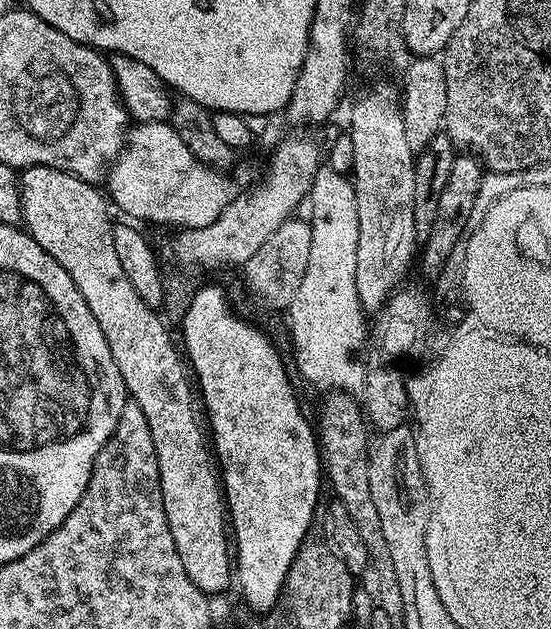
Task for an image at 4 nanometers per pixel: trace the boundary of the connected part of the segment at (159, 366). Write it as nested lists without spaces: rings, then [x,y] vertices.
[[[33,165],[29,169],[20,170],[19,184],[21,220],[25,232],[35,239],[35,243],[39,243],[39,247],[43,247],[43,251],[47,251],[47,255],[51,255],[51,259],[55,259],[55,263],[59,263],[59,267],[63,267],[63,271],[67,271],[67,275],[71,275],[71,283],[75,283],[75,287],[79,287],[79,295],[83,295],[83,299],[87,299],[87,307],[91,307],[91,315],[95,315],[95,323],[99,323],[99,328],[103,331],[103,339],[107,339],[107,347],[111,347],[111,359],[115,359],[115,369],[119,371],[119,375],[123,379],[125,392],[139,407],[139,411],[143,411],[143,415],[147,418],[147,427],[151,427],[151,443],[155,443],[155,459],[159,463],[159,475],[161,476],[163,511],[167,515],[167,523],[171,527],[171,539],[175,539],[175,551],[179,551],[179,559],[183,559],[183,567],[187,570],[187,579],[191,579],[191,583],[195,583],[195,587],[202,589],[206,595],[224,594],[229,589],[227,588],[229,581],[231,585],[231,541],[227,536],[227,505],[223,500],[223,485],[219,480],[219,473],[215,468],[215,461],[211,456],[206,434],[205,437],[201,434],[197,413],[193,410],[195,393],[194,390],[193,393],[189,390],[190,378],[187,376],[186,362],[183,360],[178,346],[177,349],[173,346],[173,337],[169,334],[168,327],[161,322],[160,316],[162,314],[147,303],[143,303],[143,299],[139,299],[135,287],[131,287],[131,279],[127,279],[123,266],[119,263],[119,255],[115,252],[115,239],[113,238],[114,222],[109,221],[110,206],[107,204],[106,194],[102,190],[100,193],[96,184],[79,179],[67,171],[59,171],[55,167],[43,167],[42,165]]]

